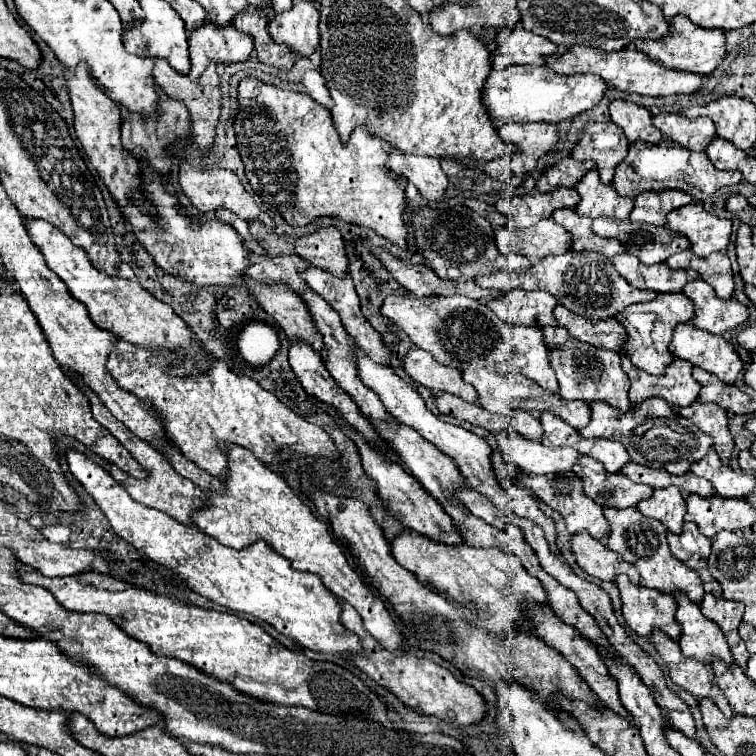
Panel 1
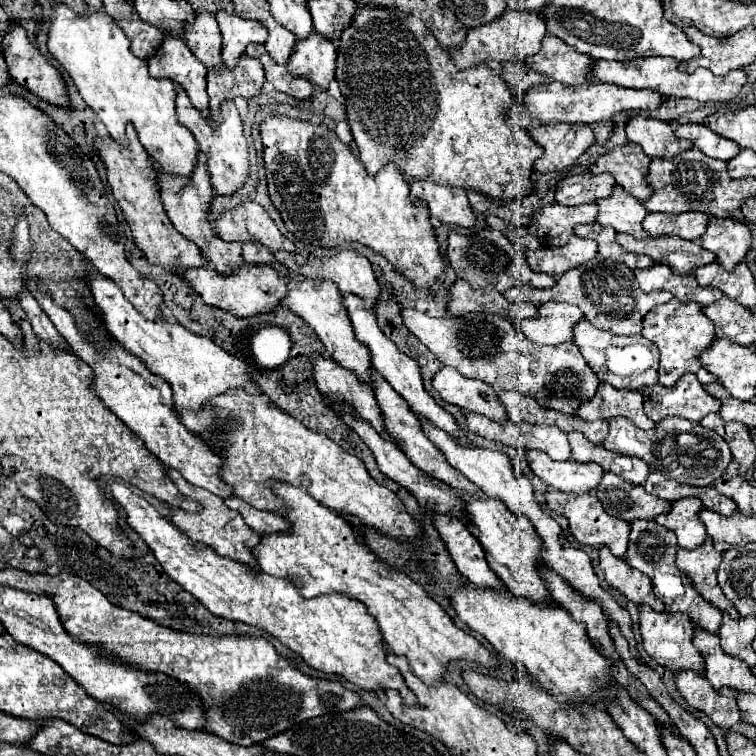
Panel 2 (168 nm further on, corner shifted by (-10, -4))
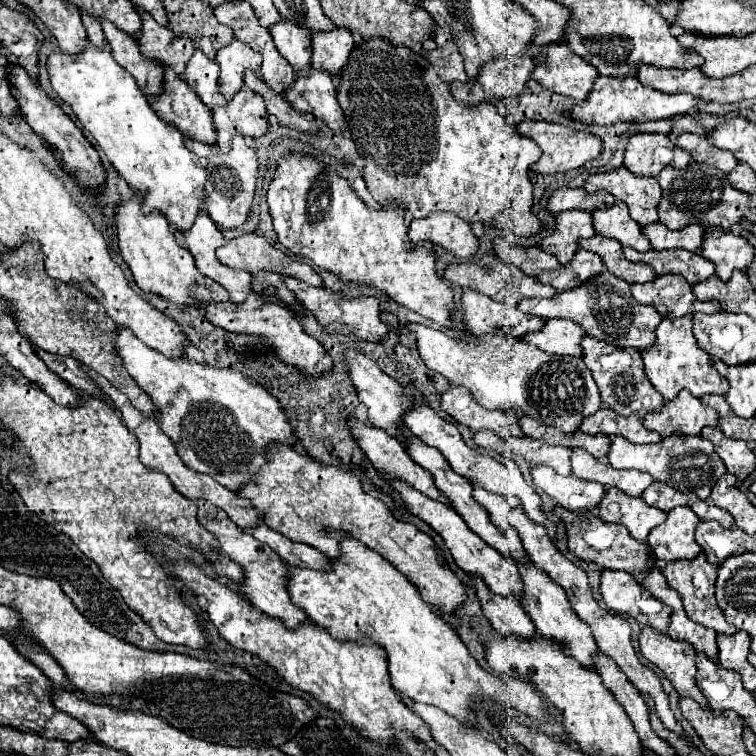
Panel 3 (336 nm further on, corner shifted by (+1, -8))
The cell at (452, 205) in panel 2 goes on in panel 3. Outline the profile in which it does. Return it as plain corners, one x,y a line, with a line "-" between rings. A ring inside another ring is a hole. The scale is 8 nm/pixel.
429,214
429,218
413,218
409,224
409,240
413,244
429,240
461,258
473,256
479,246
471,226
463,218
457,218
457,214

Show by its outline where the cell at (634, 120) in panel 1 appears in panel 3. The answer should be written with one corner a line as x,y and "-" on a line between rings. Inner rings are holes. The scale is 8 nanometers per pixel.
643,132
643,134
631,134
627,140
627,148
625,148
625,166
637,174
637,176
659,176
659,172
665,166
687,166
689,164
689,154
681,148
677,148
665,134
651,134
651,132

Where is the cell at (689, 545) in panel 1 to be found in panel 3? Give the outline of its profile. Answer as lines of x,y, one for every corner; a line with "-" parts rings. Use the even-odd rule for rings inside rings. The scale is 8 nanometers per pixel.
699,554
697,558
693,560
673,560
673,562
667,562
665,568
663,568
663,574
667,578
667,584
677,590
683,598
683,604
685,604
685,612
691,620
707,626
707,628
713,628
715,632
719,634
735,634
737,628
733,624
727,624
721,608
717,606
717,600
715,600
715,580
717,580
717,570
705,560
705,554

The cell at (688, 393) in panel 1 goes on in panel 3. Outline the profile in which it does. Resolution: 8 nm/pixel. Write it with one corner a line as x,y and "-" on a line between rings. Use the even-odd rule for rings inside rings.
683,390
675,400
665,402
657,414
641,416
645,428
659,432
661,436
677,434
701,434
703,426
717,426
717,412
705,408
699,398

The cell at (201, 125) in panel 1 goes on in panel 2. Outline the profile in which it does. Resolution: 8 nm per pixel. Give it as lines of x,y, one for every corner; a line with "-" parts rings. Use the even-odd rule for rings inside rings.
178,90
176,110
178,110
178,122
182,126
186,126
192,132
192,136
196,138
196,142
200,144
200,150
206,158
210,182
212,182
212,188
216,190
216,194
234,196
246,184
248,174
250,174
248,142
244,138
242,120
238,116
236,106
232,102
228,102
228,106
224,106
224,110
220,110
220,122
212,122
208,118
200,118
200,112
190,104
188,96
182,90

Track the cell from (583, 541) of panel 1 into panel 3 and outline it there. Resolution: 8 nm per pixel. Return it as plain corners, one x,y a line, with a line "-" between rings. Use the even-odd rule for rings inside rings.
601,570
601,596
609,610
617,614
631,614
641,626
653,626
665,632
669,626
671,608
647,590
643,590
637,578
621,570

